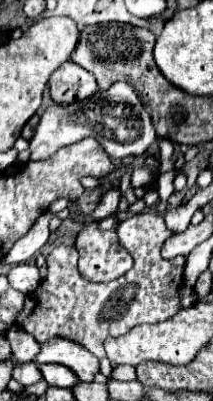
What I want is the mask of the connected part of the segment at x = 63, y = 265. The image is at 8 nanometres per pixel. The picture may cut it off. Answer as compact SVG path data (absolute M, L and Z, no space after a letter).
M156 213L130 215L118 225L120 245L130 251L134 267L124 273L120 279L110 283L88 283L78 271L78 253L74 247L56 247L48 255L48 275L38 285L38 289L28 295L22 313L16 323L28 331L38 343L44 343L50 337L66 337L80 343L98 359L106 357L104 339L120 337L132 327L142 323L160 323L170 319L180 309L178 287L182 285L184 257L162 259L160 249L164 241L172 235L166 227L164 217Z

